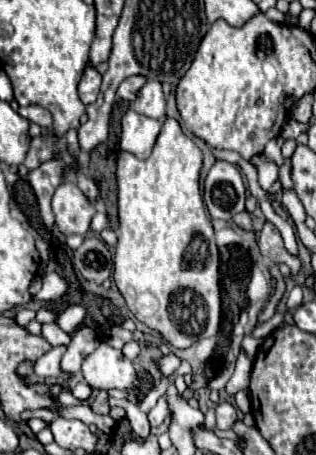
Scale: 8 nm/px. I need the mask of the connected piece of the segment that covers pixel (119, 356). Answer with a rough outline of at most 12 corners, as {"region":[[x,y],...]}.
{"region":[[104,342],[84,358],[96,390],[126,390],[134,364]]}

